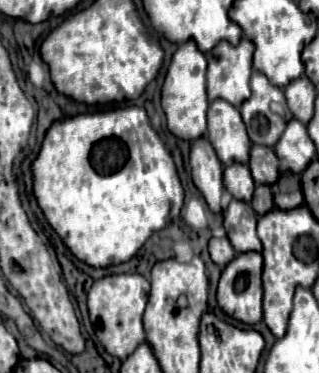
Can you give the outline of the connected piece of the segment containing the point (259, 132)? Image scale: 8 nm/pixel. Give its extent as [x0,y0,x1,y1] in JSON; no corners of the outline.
[239,71,287,147]

